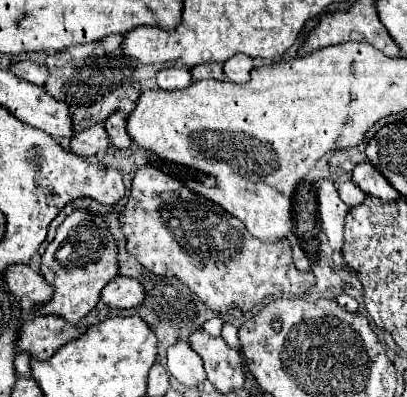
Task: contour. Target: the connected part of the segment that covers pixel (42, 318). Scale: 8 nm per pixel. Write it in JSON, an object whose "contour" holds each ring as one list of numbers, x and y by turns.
{"contour":[[39,315,25,321,17,339,19,351,29,351,35,359,49,359,65,343,79,339,87,327,69,325,61,315]]}

